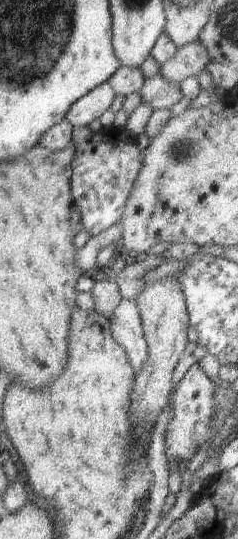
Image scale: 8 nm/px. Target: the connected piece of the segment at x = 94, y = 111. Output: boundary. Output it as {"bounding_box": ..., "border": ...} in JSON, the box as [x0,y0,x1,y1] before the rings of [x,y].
{"bounding_box":[64,83,116,127],"border":[[[102,83],[88,91],[84,97],[74,101],[74,105],[66,111],[64,119],[74,127],[88,127],[94,119],[98,119],[105,111],[111,108],[116,97],[110,83]]]}

